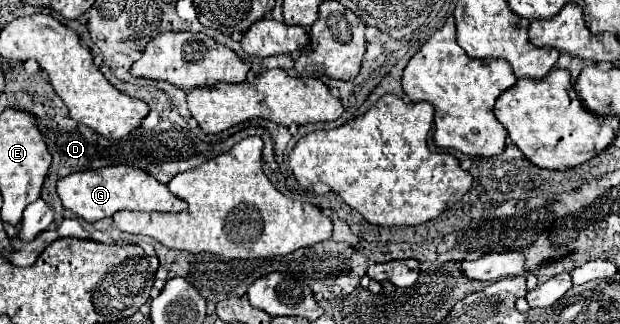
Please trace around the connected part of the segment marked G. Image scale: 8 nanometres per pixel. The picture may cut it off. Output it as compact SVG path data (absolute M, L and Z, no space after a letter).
M107 166L99 170L73 172L57 182L57 194L63 206L87 222L113 216L119 210L141 210L141 212L179 212L187 208L187 202L171 194L171 190L157 178L135 166Z

